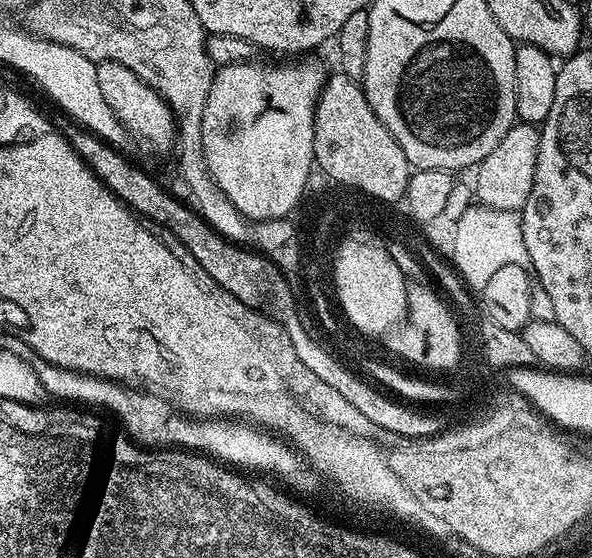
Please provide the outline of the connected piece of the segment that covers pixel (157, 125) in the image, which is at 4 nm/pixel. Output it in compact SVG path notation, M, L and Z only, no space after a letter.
M99 61L97 66L96 83L100 83L100 92L127 134L131 138L139 137L144 144L162 153L169 149L171 152L176 145L176 122L170 104L152 86L145 85L135 73L128 71L128 67L115 61Z

